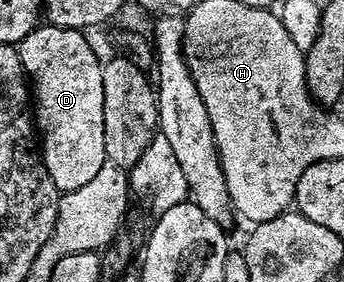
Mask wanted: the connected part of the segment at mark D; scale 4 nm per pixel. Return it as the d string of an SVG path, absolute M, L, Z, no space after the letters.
M50 23L38 26L30 34L26 34L26 38L21 40L18 45L20 53L20 61L24 67L25 73L30 81L30 92L34 97L34 123L38 129L38 143L42 149L44 157L44 165L48 171L48 176L54 178L54 186L61 194L70 190L78 190L78 186L90 182L90 178L94 178L94 174L98 174L98 170L102 170L105 164L104 158L104 127L102 126L102 60L96 57L96 52L92 49L92 44L87 40L85 33L78 28L59 28Z

